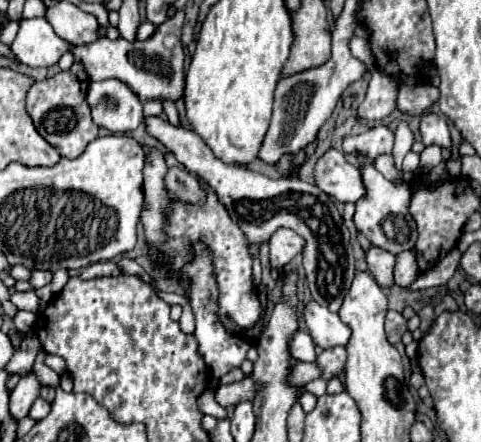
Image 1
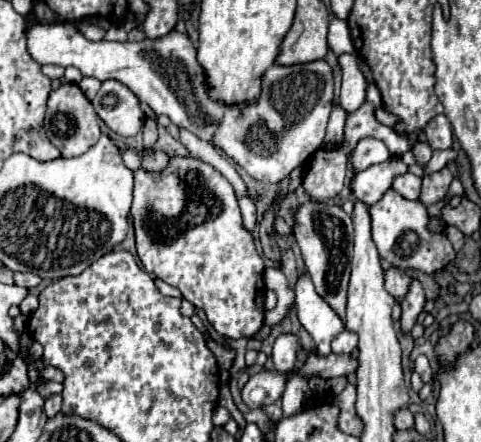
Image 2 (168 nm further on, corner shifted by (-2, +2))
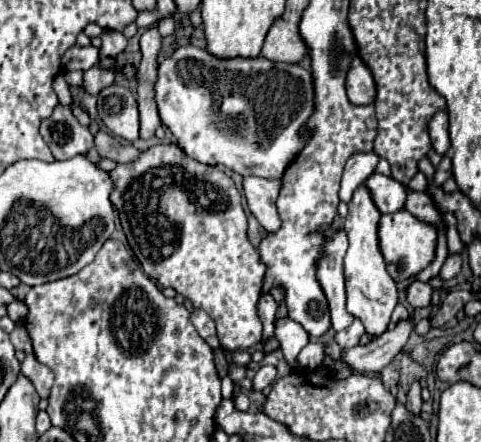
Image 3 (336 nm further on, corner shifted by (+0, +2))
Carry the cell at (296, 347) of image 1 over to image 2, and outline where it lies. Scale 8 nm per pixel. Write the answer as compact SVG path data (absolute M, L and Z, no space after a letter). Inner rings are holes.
M281 333L275 339L273 345L273 361L275 361L275 369L279 371L289 371L293 369L299 351L303 351L301 339L295 333Z

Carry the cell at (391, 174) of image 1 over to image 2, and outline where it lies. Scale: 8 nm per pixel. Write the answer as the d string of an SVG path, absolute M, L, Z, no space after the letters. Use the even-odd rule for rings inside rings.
M403 173L403 175L397 175L393 179L393 189L397 193L401 193L403 197L407 199L419 199L419 191L421 191L421 177L413 175L413 173Z

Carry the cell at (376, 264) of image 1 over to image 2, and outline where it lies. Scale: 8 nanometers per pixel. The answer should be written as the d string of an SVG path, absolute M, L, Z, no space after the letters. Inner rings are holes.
M389 267L389 269L383 271L383 277L385 277L385 289L393 297L397 297L397 299L405 297L405 291L409 287L409 275L405 271L395 269L395 267Z

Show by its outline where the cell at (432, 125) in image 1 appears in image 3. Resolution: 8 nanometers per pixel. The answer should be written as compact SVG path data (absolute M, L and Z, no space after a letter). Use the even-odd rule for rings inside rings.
M439 111L431 119L429 135L431 135L431 141L433 141L433 149L439 155L445 155L449 145L451 145L451 141L449 141L449 117L447 117L447 111Z

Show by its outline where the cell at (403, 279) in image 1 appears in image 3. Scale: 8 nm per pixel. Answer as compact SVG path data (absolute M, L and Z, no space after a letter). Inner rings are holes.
M401 321L391 331L379 335L377 343L357 345L345 351L343 361L361 373L381 373L393 357L403 349L413 331L413 321Z

